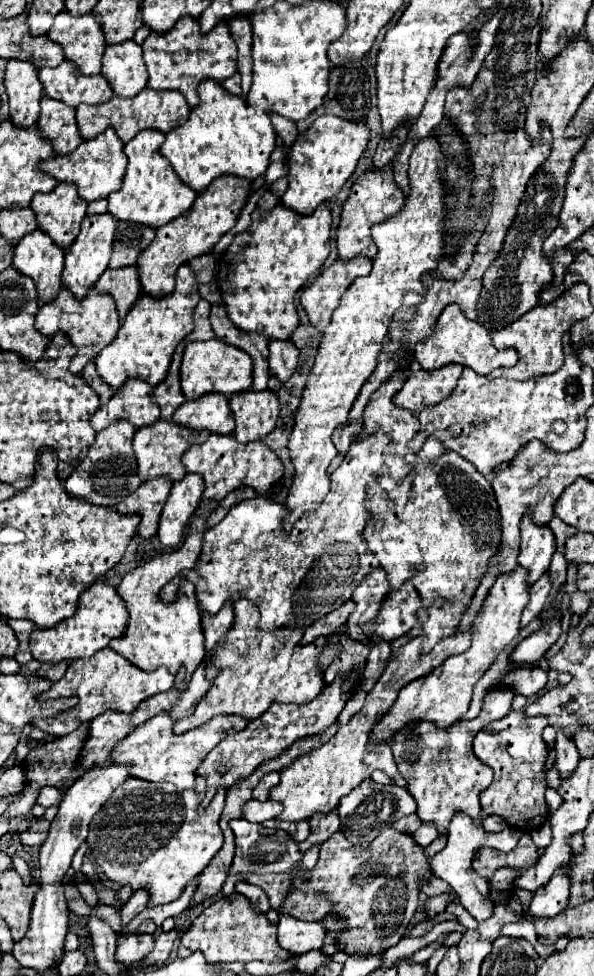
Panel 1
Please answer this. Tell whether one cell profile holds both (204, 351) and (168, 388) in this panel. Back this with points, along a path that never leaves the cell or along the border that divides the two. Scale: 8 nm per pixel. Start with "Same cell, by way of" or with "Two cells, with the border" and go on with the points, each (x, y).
Two cells, with the border (185, 341), (186, 348), (184, 348), (182, 366), (180, 366), (180, 380), (183, 395), (187, 399)

